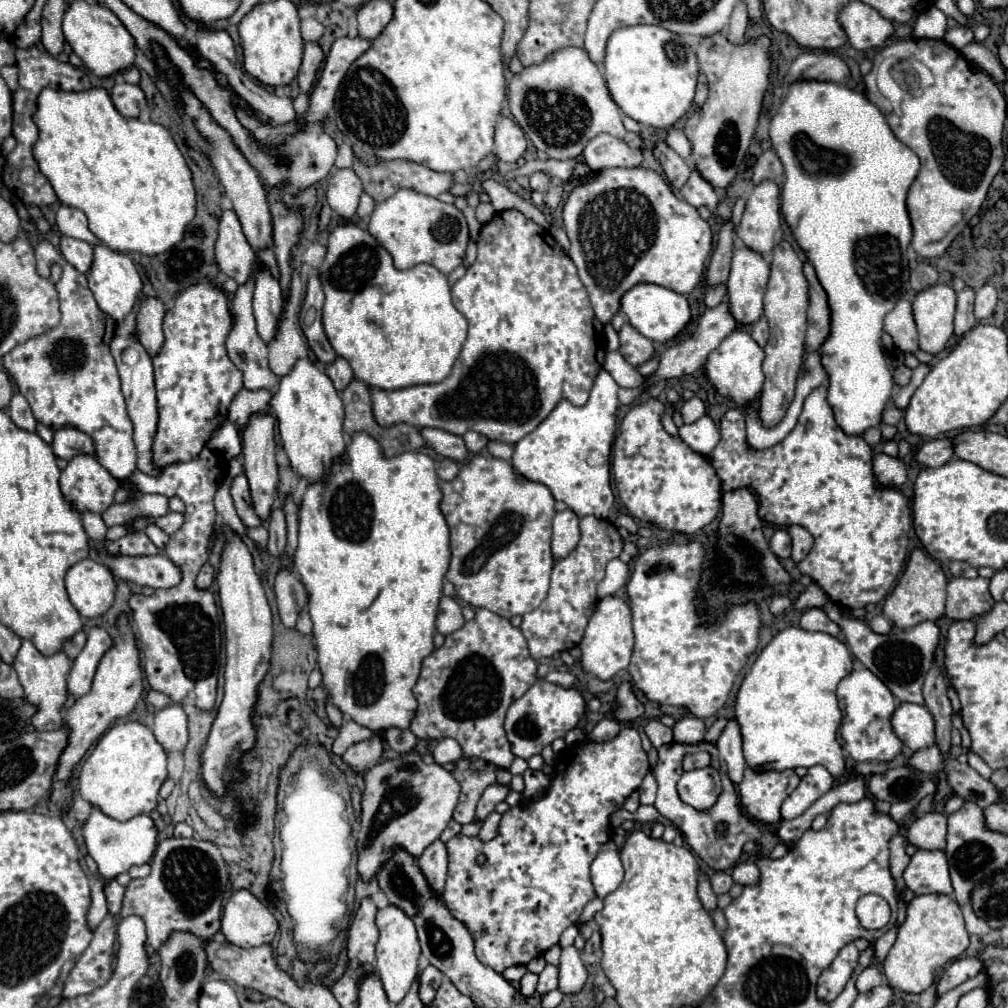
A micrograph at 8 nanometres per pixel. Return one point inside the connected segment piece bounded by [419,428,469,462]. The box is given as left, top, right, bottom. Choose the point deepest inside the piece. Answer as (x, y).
(448, 445)

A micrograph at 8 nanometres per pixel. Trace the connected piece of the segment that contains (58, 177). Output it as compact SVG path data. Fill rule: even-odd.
M45 88L37 96L33 122L39 128L39 140L33 146L39 170L51 182L61 204L79 208L87 214L91 232L105 246L115 252L141 252L155 256L183 240L185 226L195 216L195 188L191 182L191 170L167 128L153 122L141 122L139 118L123 118L105 88L89 88L83 92Z

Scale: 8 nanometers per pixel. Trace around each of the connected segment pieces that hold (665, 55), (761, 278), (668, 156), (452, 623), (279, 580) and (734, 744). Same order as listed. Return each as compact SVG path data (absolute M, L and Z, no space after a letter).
M625 26L615 30L607 40L605 82L617 106L637 120L653 128L673 126L693 104L697 86L697 56L681 36L661 26Z
M739 248L733 252L731 274L727 278L729 312L741 326L749 326L763 314L763 296L769 280L767 260L749 250Z
M657 142L653 148L653 154L661 162L665 176L667 176L669 184L673 186L673 190L679 190L687 182L687 178L691 174L691 166L677 152L673 152L665 142Z
M443 596L439 602L439 614L437 614L437 630L441 634L451 634L455 630L459 630L463 626L463 614L461 614L461 606L455 598L451 596Z
M283 570L275 578L275 596L281 622L287 628L295 628L299 610L307 604L307 590L295 572Z
M735 718L727 720L725 730L721 732L719 740L717 740L717 748L719 748L719 762L721 762L721 770L727 772L727 776L739 784L743 778L743 770L745 770L745 760L743 760L743 750L741 750L743 738L739 736L739 724L735 724Z

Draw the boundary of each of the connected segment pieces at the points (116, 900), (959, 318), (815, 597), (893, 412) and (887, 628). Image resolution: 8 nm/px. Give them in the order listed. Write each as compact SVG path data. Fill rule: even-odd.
M111 880L111 884L107 884L105 896L107 896L109 914L113 914L113 916L119 914L119 910L121 910L121 900L123 900L123 892L125 892L125 888L123 888L121 884L117 884L115 880Z
M965 288L957 292L957 312L955 312L955 336L963 336L975 326L973 316L973 288Z
M811 582L805 592L801 592L801 596L795 602L795 610L807 610L807 608L823 608L829 602L827 594L819 588L819 584Z
M887 406L885 412L883 412L881 422L883 422L883 424L897 424L897 422L901 420L901 416L903 416L903 410L899 410L899 408L895 408L895 406Z
M883 614L873 616L873 618L869 620L869 626L871 626L873 632L879 632L879 634L887 634L887 632L891 632L891 622L889 622Z

